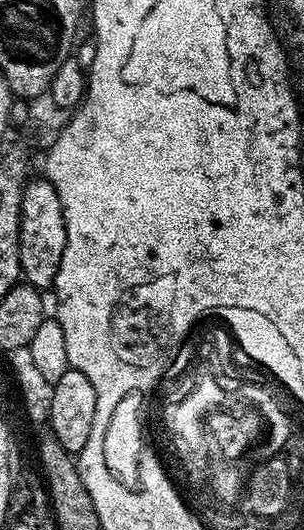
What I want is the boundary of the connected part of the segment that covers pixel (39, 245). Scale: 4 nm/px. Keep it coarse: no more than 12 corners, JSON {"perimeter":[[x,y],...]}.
{"perimeter":[[42,175],[22,191],[18,258],[25,284],[53,290],[66,220]]}

